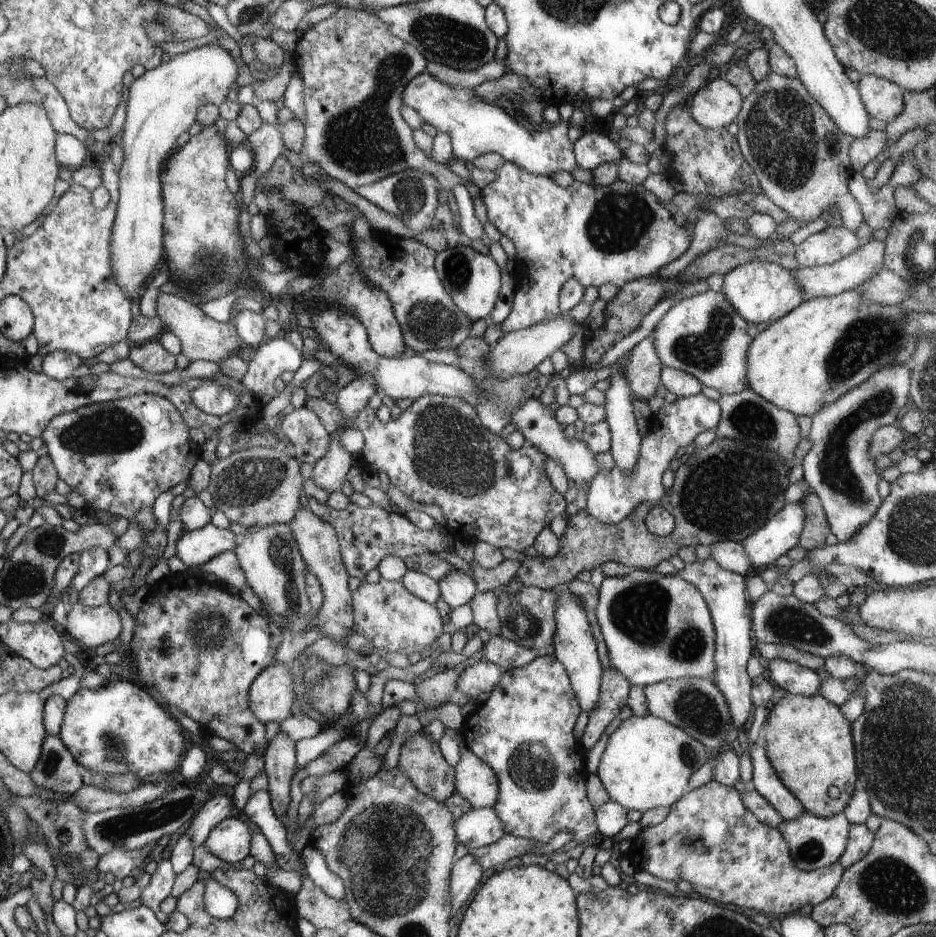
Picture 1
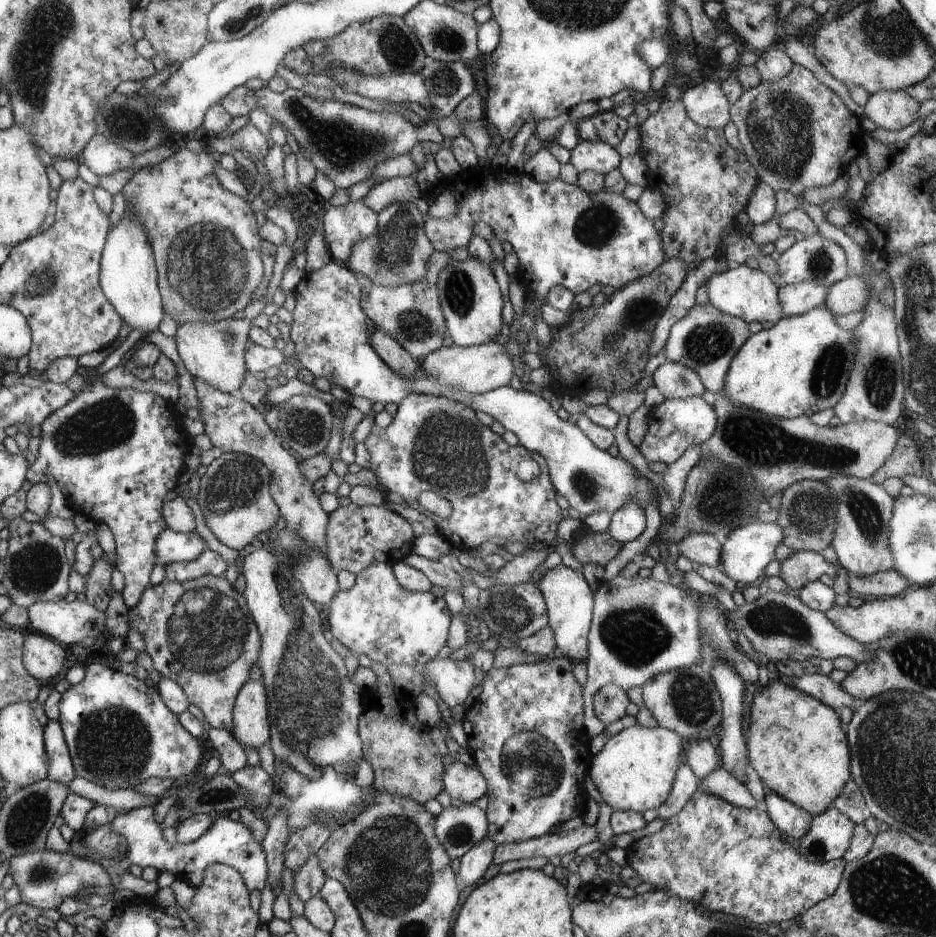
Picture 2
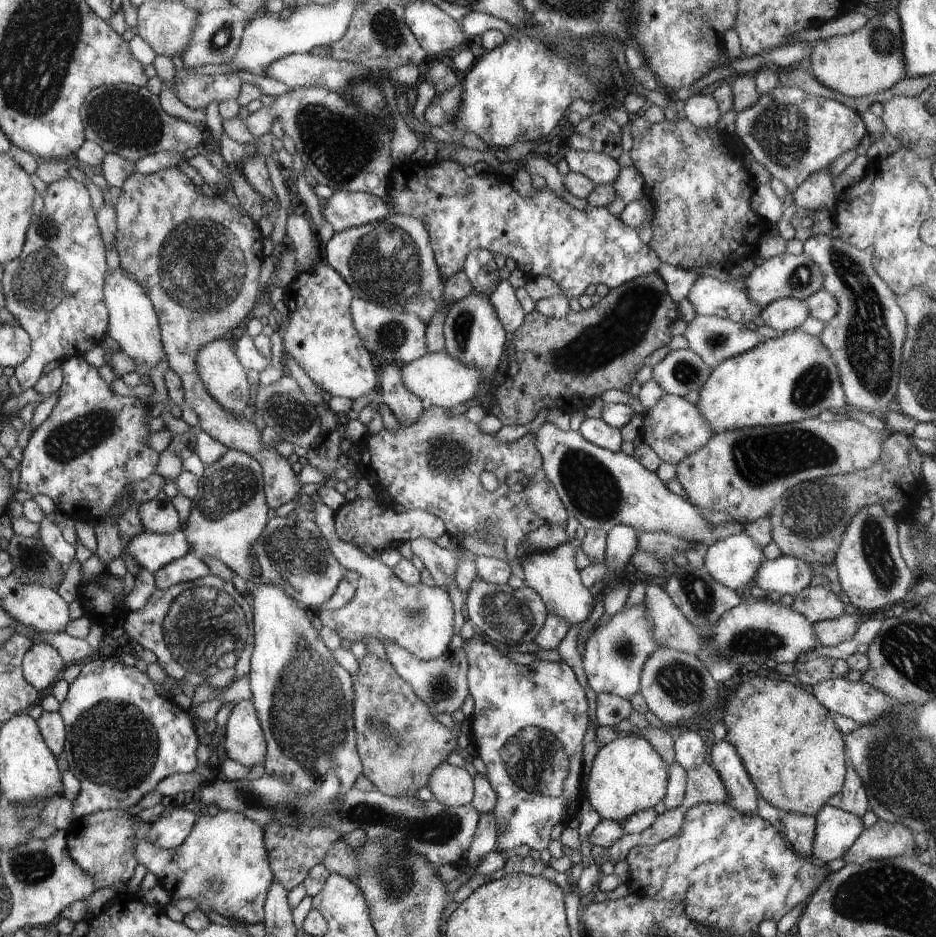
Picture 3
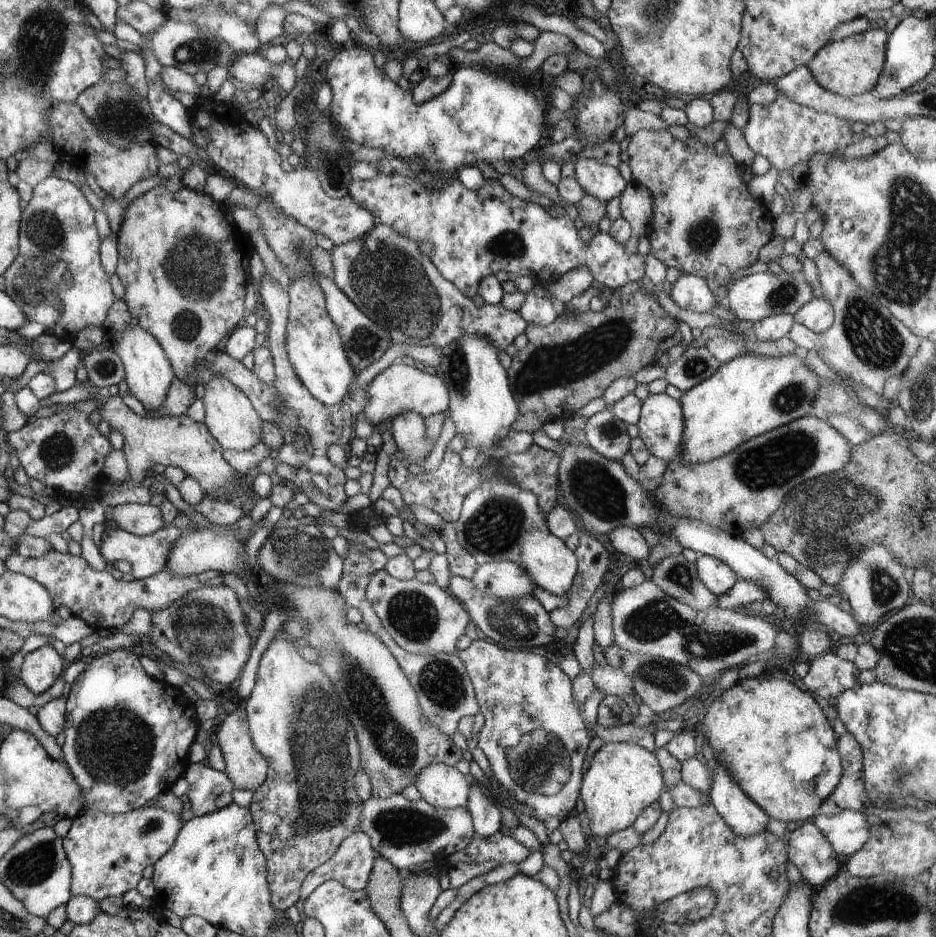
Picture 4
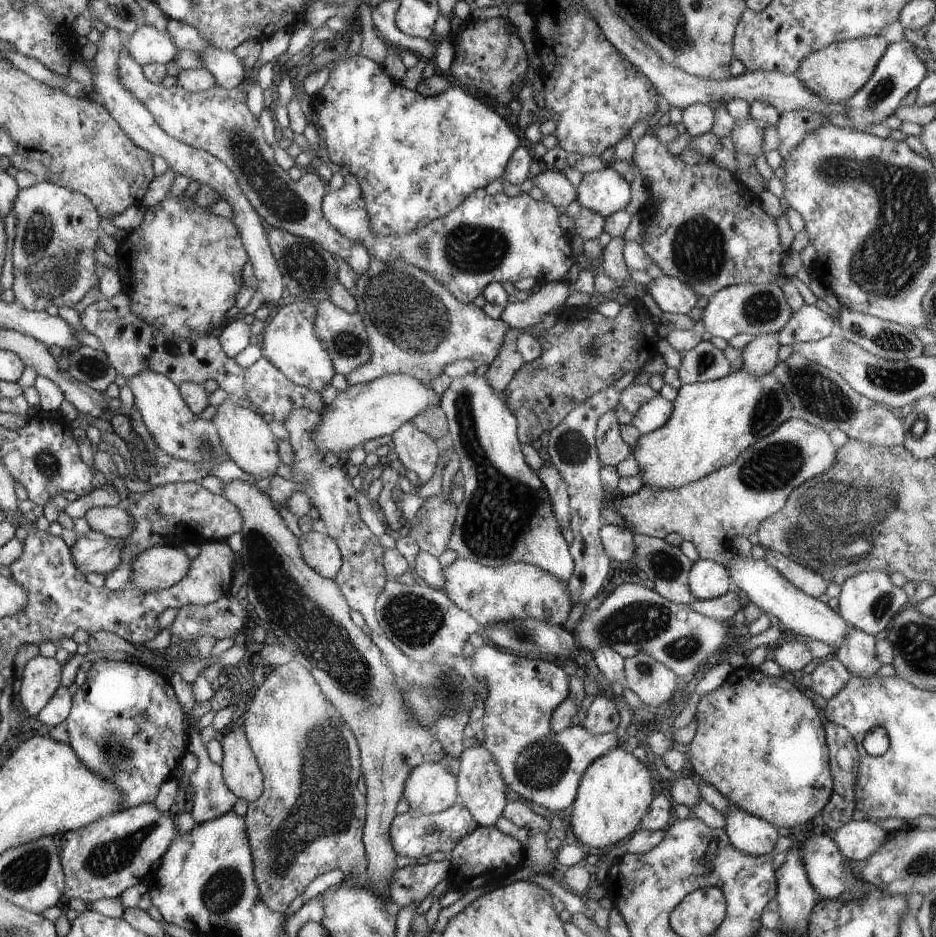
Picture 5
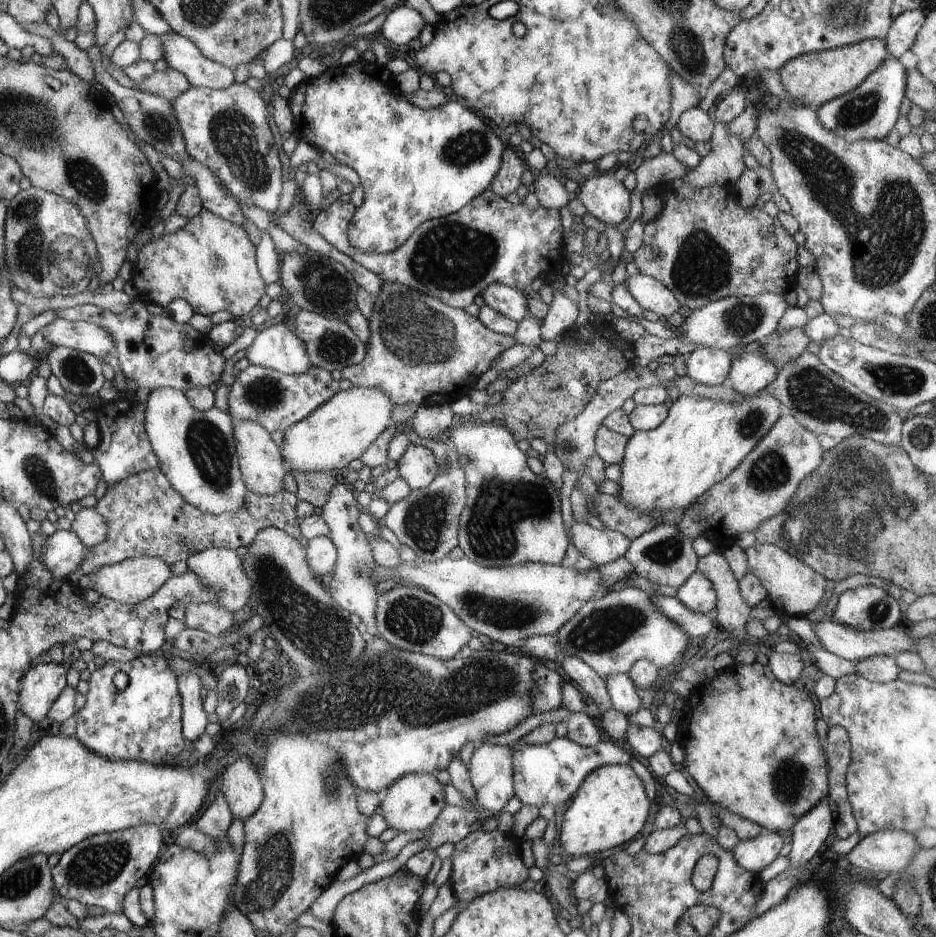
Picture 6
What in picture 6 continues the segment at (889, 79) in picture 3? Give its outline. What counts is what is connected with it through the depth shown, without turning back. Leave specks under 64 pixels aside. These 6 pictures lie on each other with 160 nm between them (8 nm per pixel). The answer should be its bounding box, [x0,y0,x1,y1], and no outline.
[778,39,888,107]

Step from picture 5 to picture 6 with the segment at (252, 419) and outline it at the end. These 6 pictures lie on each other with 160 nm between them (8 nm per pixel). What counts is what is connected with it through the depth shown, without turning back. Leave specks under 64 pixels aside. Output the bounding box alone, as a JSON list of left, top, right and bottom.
[236,421,288,495]

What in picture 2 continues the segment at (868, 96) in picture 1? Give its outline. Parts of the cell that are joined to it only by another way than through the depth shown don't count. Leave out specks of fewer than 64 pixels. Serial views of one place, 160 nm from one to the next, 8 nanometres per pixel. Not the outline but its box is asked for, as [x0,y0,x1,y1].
[865,89,920,132]

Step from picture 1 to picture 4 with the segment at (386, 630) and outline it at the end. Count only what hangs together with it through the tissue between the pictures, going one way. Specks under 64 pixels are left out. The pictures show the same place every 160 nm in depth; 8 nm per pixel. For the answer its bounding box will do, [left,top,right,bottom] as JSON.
[367,569,472,655]

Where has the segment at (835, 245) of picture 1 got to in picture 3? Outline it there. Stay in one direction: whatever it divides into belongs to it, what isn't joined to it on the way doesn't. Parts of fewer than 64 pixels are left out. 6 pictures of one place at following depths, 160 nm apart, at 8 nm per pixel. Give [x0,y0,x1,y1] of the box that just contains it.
[743,252,823,309]

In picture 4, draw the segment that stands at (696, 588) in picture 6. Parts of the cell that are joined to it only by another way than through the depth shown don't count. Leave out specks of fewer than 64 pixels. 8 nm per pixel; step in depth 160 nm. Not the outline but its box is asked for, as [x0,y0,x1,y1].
[694,555,739,595]

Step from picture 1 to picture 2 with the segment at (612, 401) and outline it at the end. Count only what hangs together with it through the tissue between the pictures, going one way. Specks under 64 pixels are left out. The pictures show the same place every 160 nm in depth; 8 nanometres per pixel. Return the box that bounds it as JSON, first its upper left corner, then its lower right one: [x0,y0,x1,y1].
[607,501,646,545]

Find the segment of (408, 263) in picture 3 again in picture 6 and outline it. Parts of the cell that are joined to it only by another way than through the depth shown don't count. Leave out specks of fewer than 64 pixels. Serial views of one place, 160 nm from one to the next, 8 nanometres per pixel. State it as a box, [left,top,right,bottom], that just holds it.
[342,283,517,405]

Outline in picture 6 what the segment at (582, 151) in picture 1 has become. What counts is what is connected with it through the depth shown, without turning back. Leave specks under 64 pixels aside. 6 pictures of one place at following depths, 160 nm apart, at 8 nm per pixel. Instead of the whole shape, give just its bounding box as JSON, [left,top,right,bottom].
[576,172,631,227]

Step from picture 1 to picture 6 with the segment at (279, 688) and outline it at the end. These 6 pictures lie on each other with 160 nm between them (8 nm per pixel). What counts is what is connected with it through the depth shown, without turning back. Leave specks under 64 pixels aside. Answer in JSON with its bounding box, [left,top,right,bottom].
[221,755,264,822]

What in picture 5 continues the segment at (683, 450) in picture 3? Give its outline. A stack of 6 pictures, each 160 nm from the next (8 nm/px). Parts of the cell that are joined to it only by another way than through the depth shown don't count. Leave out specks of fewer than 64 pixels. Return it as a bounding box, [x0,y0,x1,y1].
[632,394,673,435]

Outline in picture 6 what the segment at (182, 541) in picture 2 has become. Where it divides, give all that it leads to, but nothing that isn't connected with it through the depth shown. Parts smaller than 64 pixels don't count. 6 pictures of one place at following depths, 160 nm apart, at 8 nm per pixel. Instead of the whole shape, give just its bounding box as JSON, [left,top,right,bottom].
[41,527,89,579]

